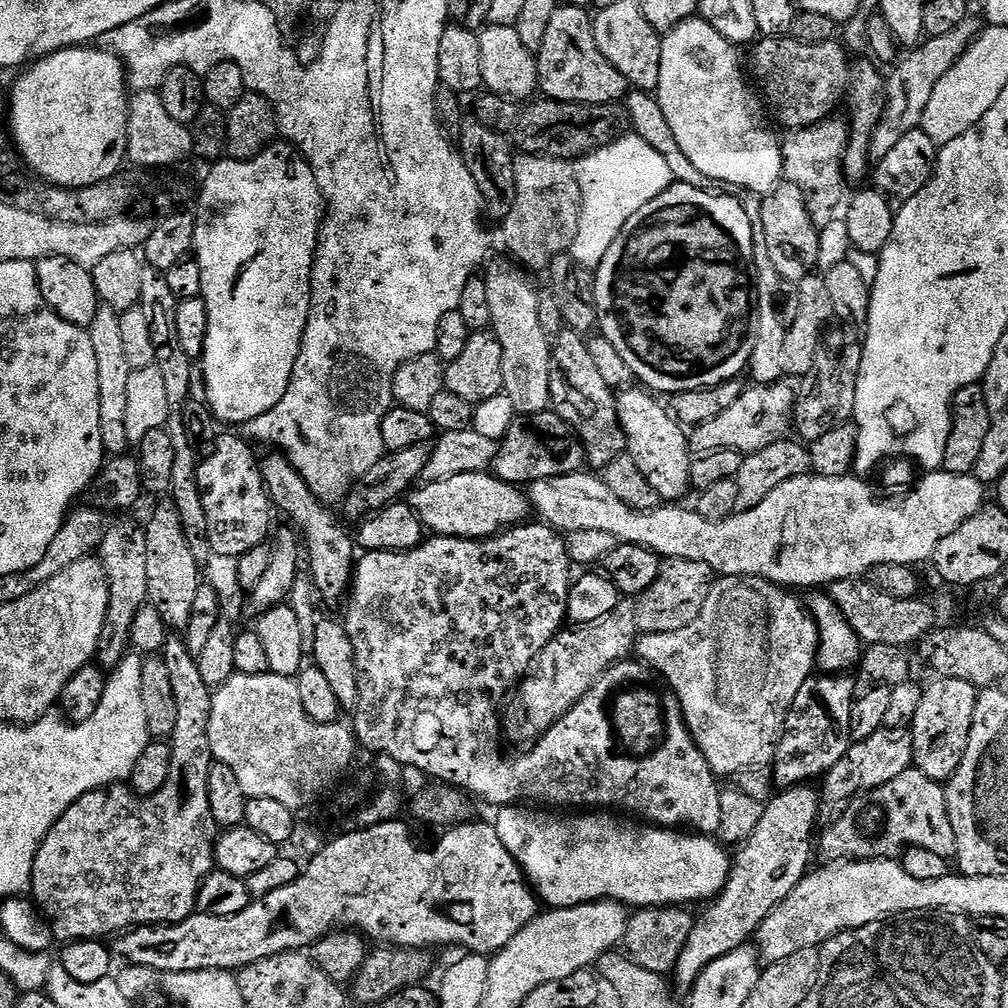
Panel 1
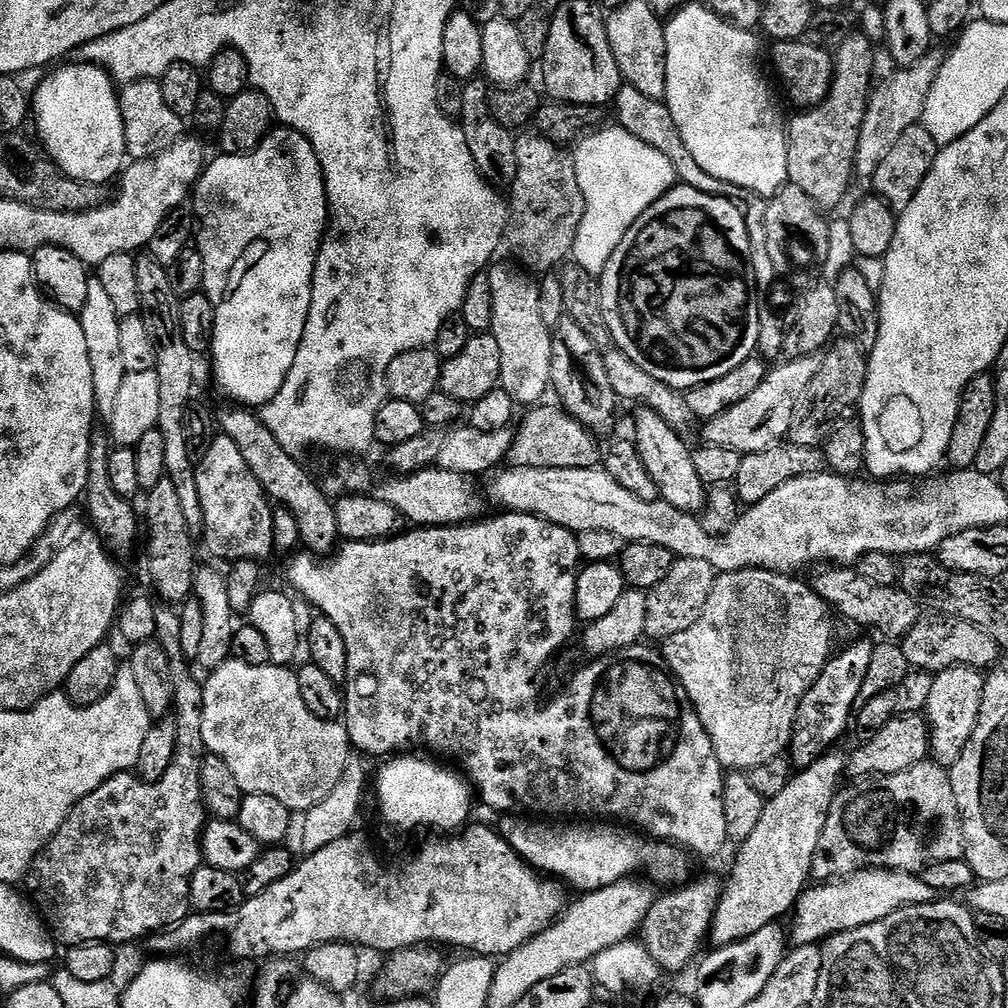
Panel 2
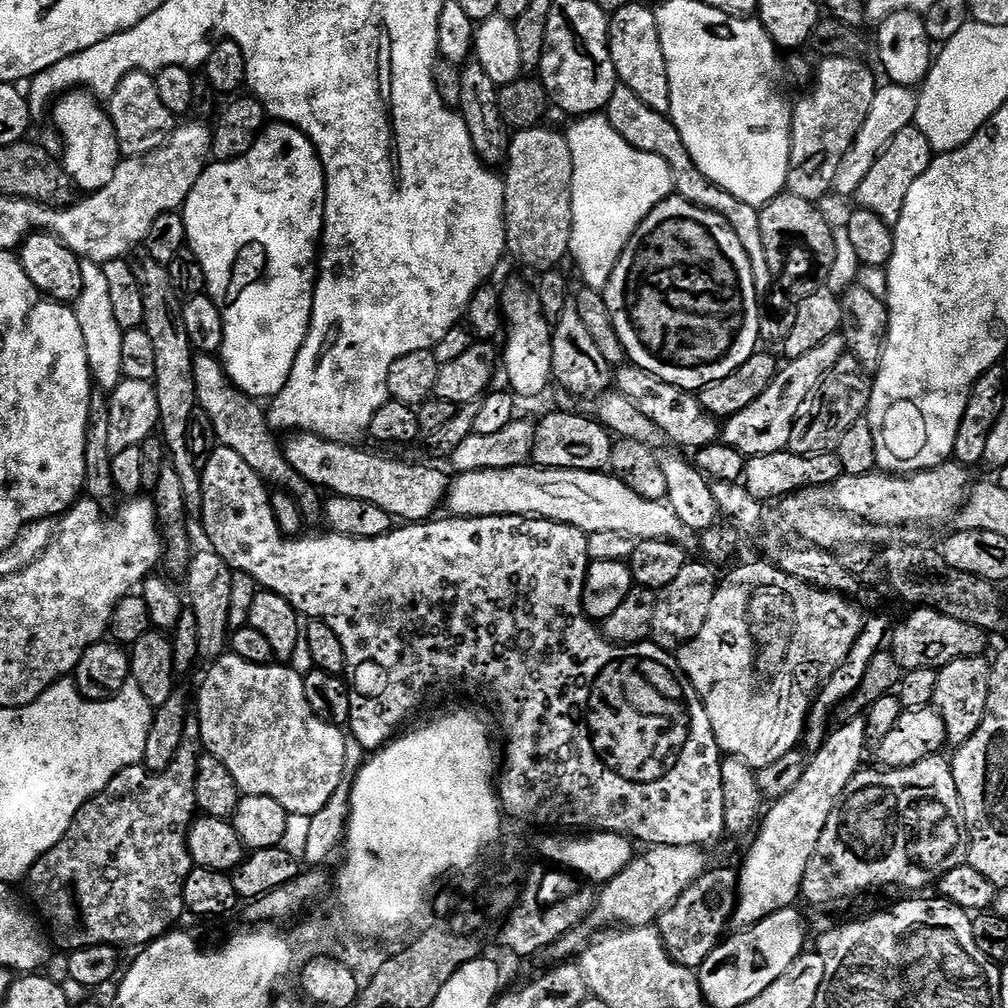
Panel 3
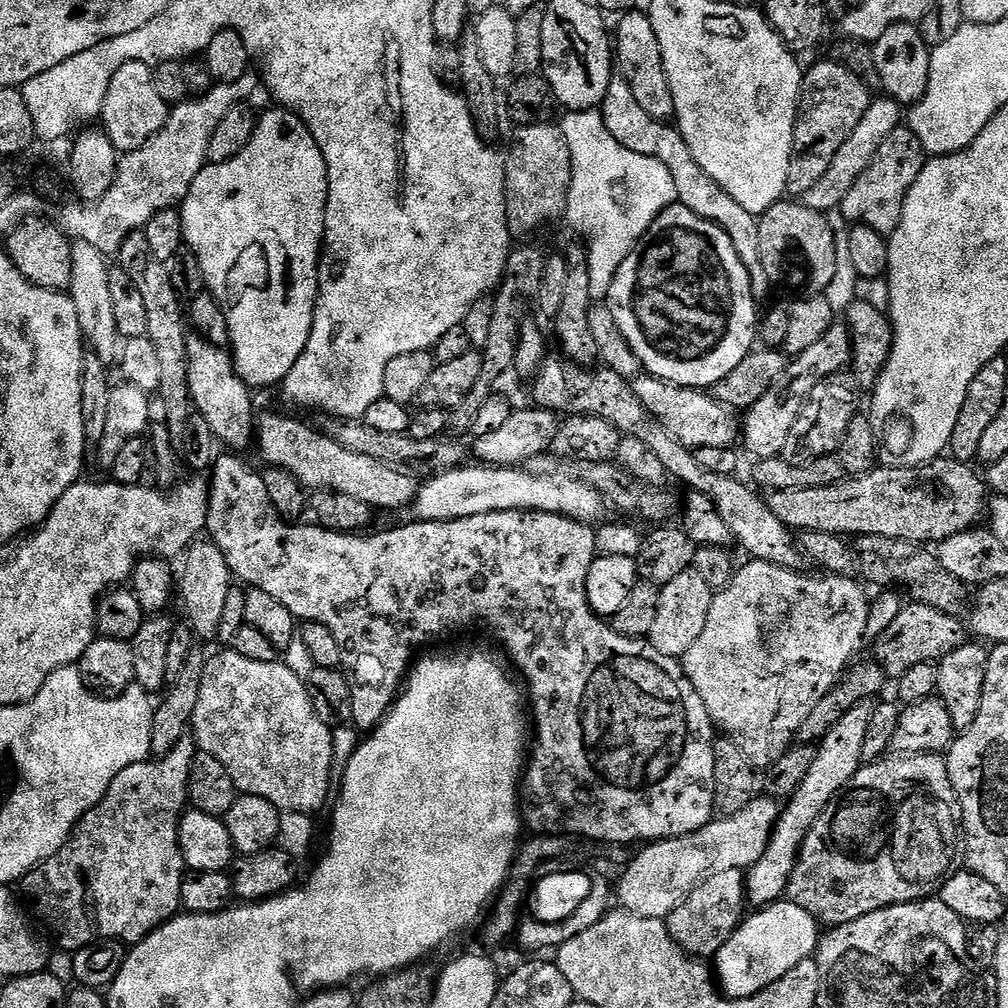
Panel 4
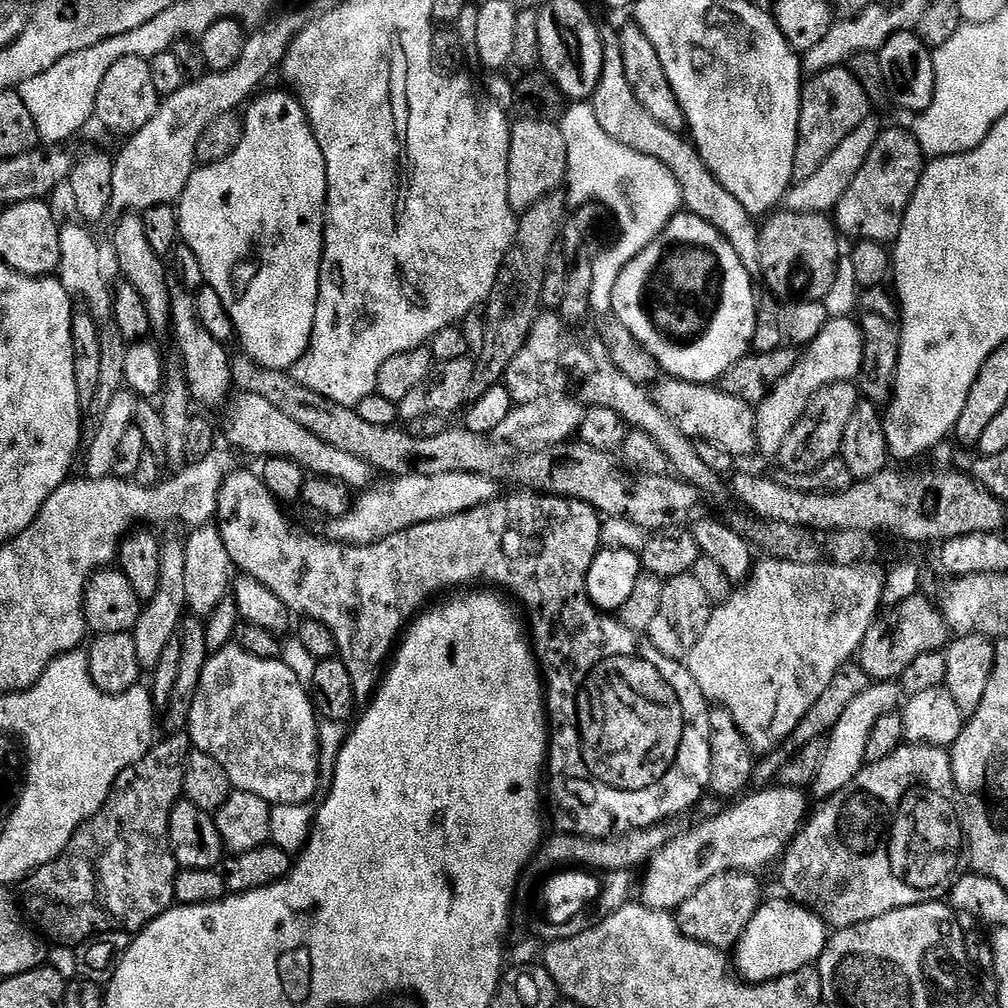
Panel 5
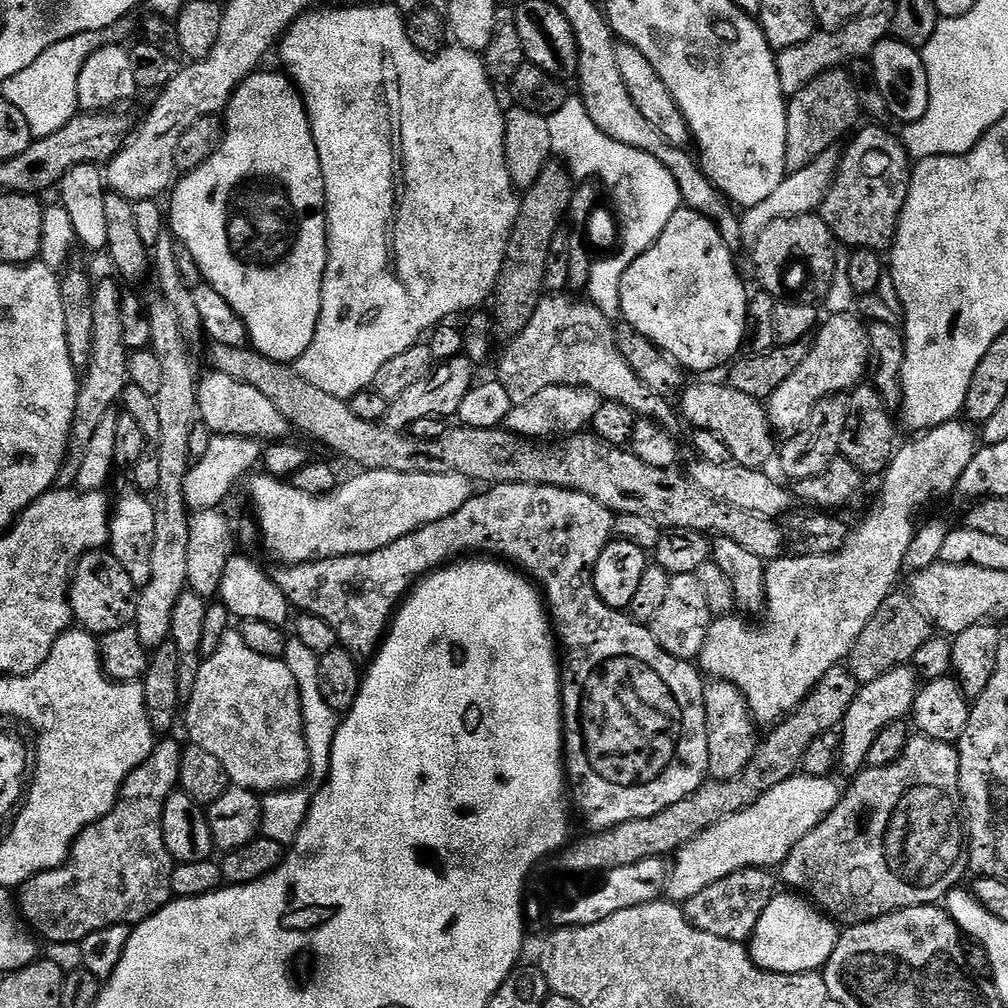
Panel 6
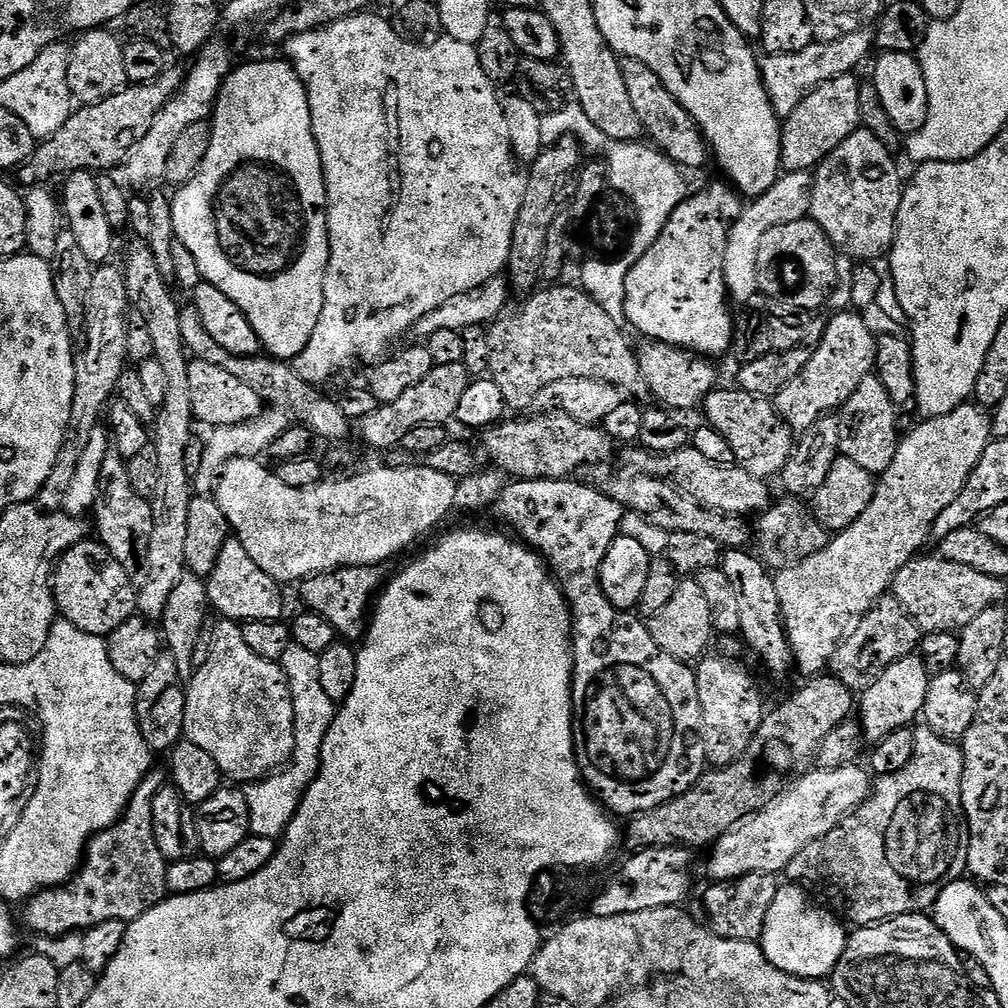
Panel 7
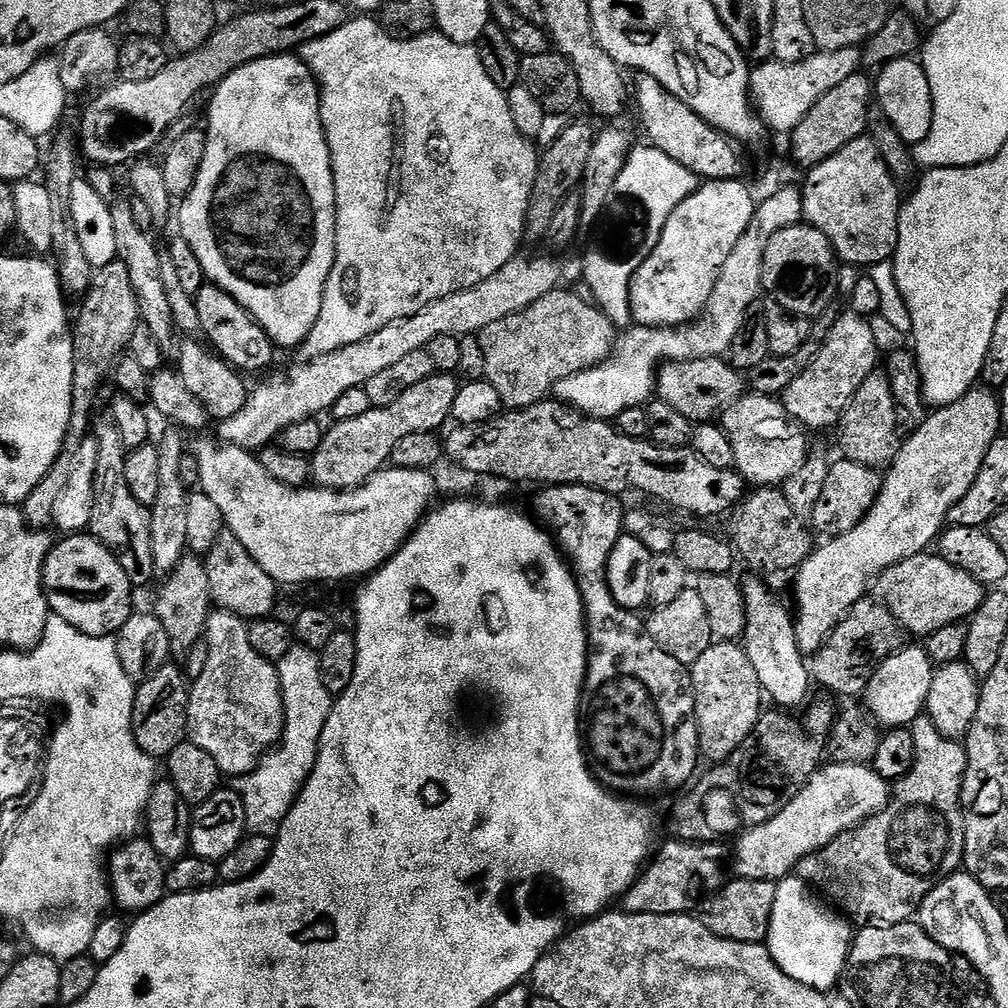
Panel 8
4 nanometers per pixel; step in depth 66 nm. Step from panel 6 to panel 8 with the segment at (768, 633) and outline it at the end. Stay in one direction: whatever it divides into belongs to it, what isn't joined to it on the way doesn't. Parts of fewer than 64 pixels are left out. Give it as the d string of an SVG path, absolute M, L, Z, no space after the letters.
M977 386L972 391L967 392L962 398L958 398L958 402L948 404L944 408L936 408L929 411L927 418L922 422L922 426L911 429L910 435L912 436L903 441L898 450L898 454L894 458L894 462L887 469L884 476L884 485L878 494L878 498L874 502L874 506L866 514L866 518L854 526L854 530L850 530L841 536L833 536L824 545L817 547L812 555L795 569L794 577L796 576L796 608L794 604L794 619L796 622L796 637L798 638L798 646L800 651L805 654L815 654L820 647L828 641L828 635L840 625L840 621L850 609L858 603L859 600L865 599L867 590L869 591L870 585L875 581L876 577L884 571L885 568L894 566L899 560L905 560L911 556L918 556L929 551L928 548L937 543L938 537L945 531L948 524L948 515L954 505L956 505L962 497L966 494L966 490L970 490L970 486L974 486L974 478L978 474L978 470L982 470L982 462L986 458L986 454L990 450L990 446L995 442L996 437L1001 435L1002 425L1000 423L1000 397L993 389L987 386Z

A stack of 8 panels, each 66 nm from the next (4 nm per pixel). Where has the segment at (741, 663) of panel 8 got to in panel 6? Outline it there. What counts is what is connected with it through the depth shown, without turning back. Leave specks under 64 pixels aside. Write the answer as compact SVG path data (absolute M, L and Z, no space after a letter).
M712 680L704 686L706 710L706 746L708 747L708 775L713 780L733 780L750 766L758 743L758 726L748 710L744 696L730 682Z

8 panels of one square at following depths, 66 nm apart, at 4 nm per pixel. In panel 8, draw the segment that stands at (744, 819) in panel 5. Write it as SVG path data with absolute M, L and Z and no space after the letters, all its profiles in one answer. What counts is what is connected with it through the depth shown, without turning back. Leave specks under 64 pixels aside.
M828 762L815 772L808 781L799 789L800 792L792 801L785 803L774 818L770 818L761 824L755 824L739 833L735 841L734 860L736 856L735 875L742 880L771 880L779 882L789 875L806 857L822 850L834 838L838 838L844 832L855 828L857 824L868 820L883 812L890 803L890 784L867 764L837 764Z

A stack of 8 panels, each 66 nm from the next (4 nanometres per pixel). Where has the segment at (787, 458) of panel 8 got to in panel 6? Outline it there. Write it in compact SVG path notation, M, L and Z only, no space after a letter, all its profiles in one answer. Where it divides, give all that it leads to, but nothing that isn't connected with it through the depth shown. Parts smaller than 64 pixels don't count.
M726 382L720 384L692 384L679 393L678 412L692 423L693 429L710 430L710 434L718 434L726 446L730 446L733 461L747 468L763 469L764 464L773 463L778 452L778 440L768 421L768 409L763 403L750 394L741 394Z

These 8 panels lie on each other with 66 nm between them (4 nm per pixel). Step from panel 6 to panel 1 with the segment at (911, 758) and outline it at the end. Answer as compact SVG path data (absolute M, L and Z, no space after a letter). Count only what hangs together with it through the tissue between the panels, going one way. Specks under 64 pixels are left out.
M913 766L898 774L894 782L855 797L825 830L824 837L821 840L819 837L819 855L821 852L828 862L887 860L899 857L905 848L921 848L941 858L951 857L956 850L956 839L944 793L937 781L926 778L926 774Z

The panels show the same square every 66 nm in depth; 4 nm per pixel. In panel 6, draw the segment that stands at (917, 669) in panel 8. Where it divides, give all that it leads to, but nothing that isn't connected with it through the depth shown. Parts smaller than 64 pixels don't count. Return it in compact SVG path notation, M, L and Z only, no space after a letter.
M908 666L890 670L886 674L874 678L874 682L861 687L860 692L854 698L854 702L850 702L850 710L846 710L846 718L839 729L839 771L856 774L867 765L867 755L870 754L870 746L873 745L879 732L890 723L903 721L911 713L916 701L917 691L918 681L912 673L911 667Z

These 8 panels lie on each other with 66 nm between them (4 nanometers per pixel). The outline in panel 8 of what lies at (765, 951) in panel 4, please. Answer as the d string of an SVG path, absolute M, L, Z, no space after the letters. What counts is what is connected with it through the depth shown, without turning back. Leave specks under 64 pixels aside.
M789 874L779 881L766 947L776 965L790 974L794 982L802 982L802 986L828 994L835 984L837 987L841 983L854 928L845 917L839 916L831 907L823 908L815 898L813 889L799 875Z

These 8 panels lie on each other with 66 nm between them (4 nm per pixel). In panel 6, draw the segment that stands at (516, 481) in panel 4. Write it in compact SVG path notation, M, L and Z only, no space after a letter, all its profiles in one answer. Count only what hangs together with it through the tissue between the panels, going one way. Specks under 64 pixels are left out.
M364 470L356 474L360 476L345 484L343 481L324 496L302 494L302 490L293 488L291 483L267 474L259 475L251 477L252 504L256 507L264 548L280 566L311 564L313 560L325 560L331 556L361 556L382 550L382 546L390 546L398 538L406 538L406 534L462 510L474 495L473 481L462 474L398 474L394 470Z

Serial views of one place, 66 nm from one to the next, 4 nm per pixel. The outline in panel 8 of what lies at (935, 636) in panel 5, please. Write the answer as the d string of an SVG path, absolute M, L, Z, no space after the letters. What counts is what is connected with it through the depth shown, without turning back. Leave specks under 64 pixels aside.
M875 599L859 600L840 625L828 635L828 641L811 657L810 675L817 685L820 684L833 697L863 697L870 678L886 658L893 656L901 647L902 629L900 623L890 614L890 610Z

